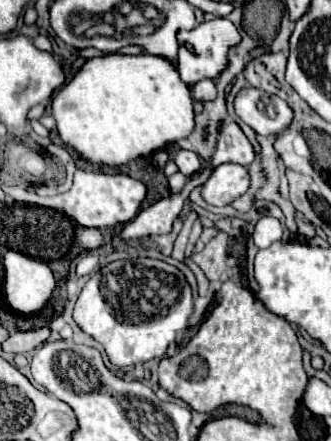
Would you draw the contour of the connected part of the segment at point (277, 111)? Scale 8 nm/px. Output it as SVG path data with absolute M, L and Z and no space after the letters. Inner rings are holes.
M244 87L236 95L234 111L258 135L278 135L278 131L290 123L292 115L284 99L254 87Z

